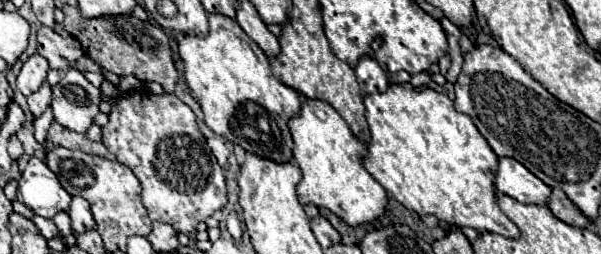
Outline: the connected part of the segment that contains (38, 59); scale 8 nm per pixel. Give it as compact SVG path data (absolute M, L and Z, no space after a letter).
M33 54L33 56L23 64L23 68L21 68L19 76L17 76L17 88L19 88L25 96L33 94L33 92L43 84L43 80L45 80L45 76L47 76L47 70L49 70L47 60L45 60L43 56L39 56L39 54Z

